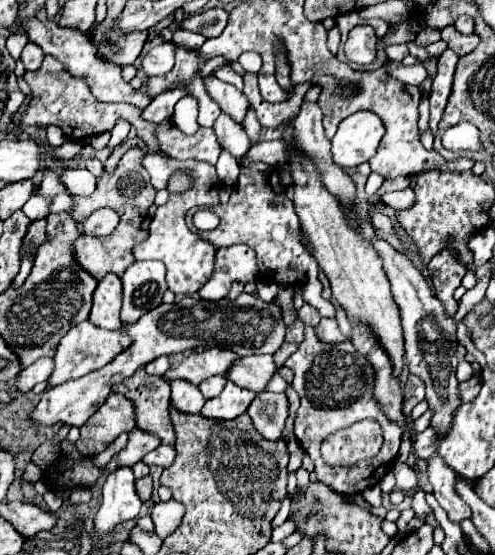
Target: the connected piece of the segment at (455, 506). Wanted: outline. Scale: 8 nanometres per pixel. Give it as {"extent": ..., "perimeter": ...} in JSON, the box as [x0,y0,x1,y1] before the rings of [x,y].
{"extent":[428,455,472,523],"perimeter":[[[434,455],[428,459],[428,479],[434,487],[438,503],[444,507],[452,521],[460,523],[472,515],[470,507],[462,501],[462,497],[456,491],[456,473],[442,461],[442,457]]]}

